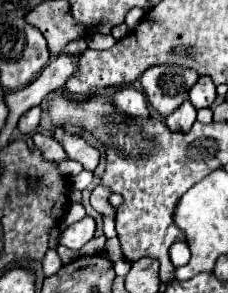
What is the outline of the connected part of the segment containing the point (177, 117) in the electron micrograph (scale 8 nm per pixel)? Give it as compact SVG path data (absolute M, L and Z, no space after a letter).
M184 101L172 115L166 117L166 125L170 131L188 133L196 121L196 109L190 101Z

